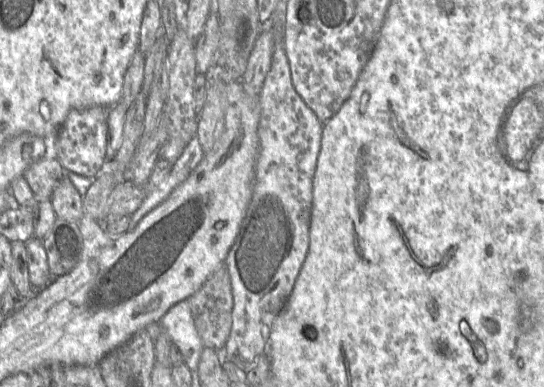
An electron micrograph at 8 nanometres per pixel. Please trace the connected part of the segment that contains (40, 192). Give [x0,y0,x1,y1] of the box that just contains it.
[24,158,65,201]

